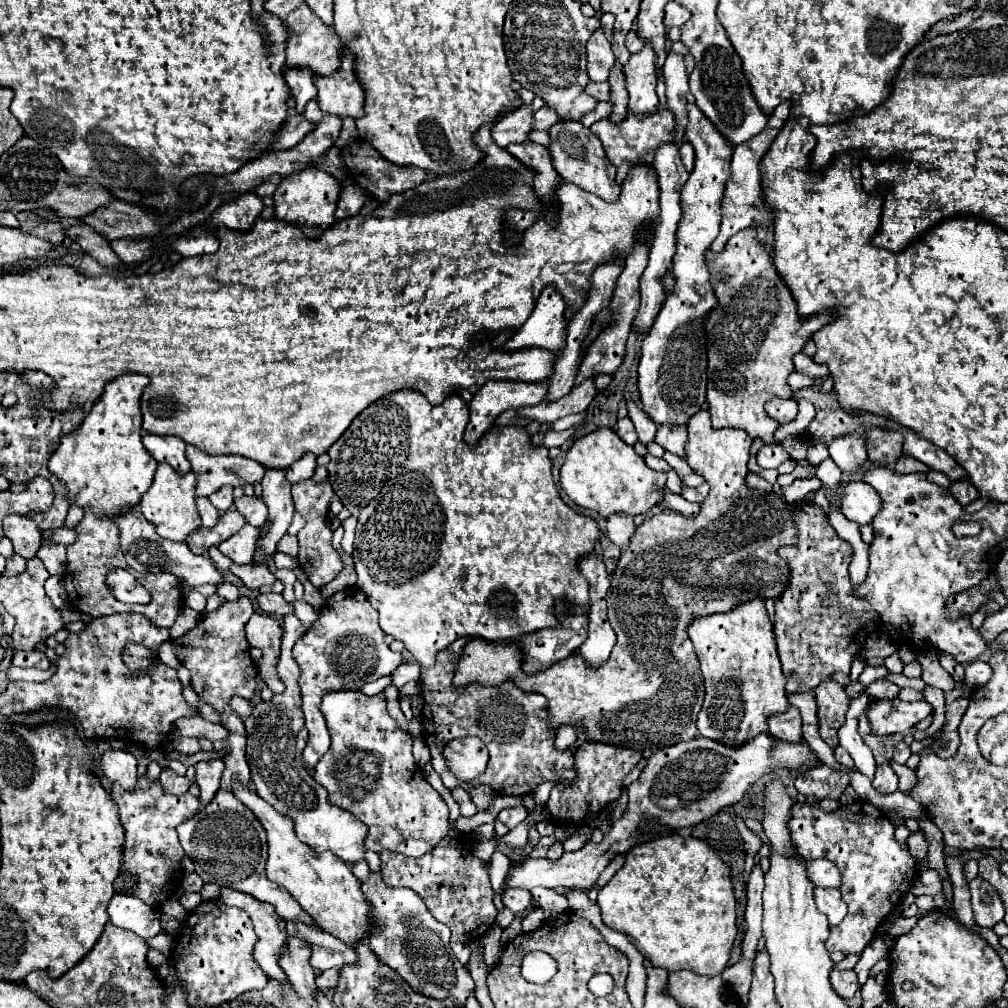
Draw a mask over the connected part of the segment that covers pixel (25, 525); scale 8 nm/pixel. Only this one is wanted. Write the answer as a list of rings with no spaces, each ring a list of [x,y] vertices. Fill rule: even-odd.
[[[8,515],[4,519],[4,535],[12,541],[14,553],[24,559],[32,559],[40,549],[41,530],[24,515]]]

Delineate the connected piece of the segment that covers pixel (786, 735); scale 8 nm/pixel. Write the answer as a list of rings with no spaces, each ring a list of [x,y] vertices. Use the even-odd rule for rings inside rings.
[[[790,707],[786,713],[770,717],[768,725],[770,733],[774,737],[782,737],[782,741],[802,741],[802,719],[794,707]]]

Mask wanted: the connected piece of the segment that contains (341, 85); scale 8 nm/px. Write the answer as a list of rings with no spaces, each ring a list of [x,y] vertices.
[[[344,51],[342,65],[336,73],[324,77],[314,75],[314,85],[318,89],[318,105],[324,113],[338,117],[364,117],[362,109],[362,85],[358,85],[358,77],[354,77],[354,55]]]

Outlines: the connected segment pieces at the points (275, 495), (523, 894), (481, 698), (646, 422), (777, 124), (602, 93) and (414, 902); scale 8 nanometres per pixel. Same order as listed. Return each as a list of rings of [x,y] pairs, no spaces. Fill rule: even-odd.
[[[266,469],[266,475],[262,479],[264,489],[264,503],[270,511],[270,531],[258,539],[258,551],[254,561],[262,561],[266,555],[276,553],[276,543],[286,535],[286,529],[292,523],[294,515],[294,501],[290,495],[290,483],[286,481],[284,469]]]
[[[506,889],[502,893],[502,903],[514,911],[514,913],[520,913],[524,911],[530,903],[532,903],[532,895],[528,889]]]
[[[448,645],[442,653],[436,655],[436,665],[422,669],[422,727],[424,739],[432,753],[432,767],[442,777],[448,789],[462,787],[470,789],[472,785],[458,781],[448,773],[442,749],[450,739],[460,739],[464,735],[474,735],[484,741],[490,751],[488,767],[484,775],[476,779],[476,785],[486,783],[498,795],[526,795],[534,791],[542,781],[572,781],[574,779],[574,753],[558,753],[550,741],[556,737],[548,727],[548,703],[546,697],[536,693],[526,693],[518,689],[512,681],[496,687],[484,687],[472,683],[468,689],[454,689],[452,677],[460,659],[462,645]]]
[[[626,401],[626,407],[628,407],[628,417],[632,419],[634,427],[636,427],[636,433],[638,433],[638,439],[642,443],[650,443],[656,435],[656,425],[650,421],[650,417],[634,403],[634,401]]]
[[[788,103],[778,105],[776,111],[768,117],[766,129],[764,129],[760,135],[752,137],[750,141],[746,141],[746,143],[742,143],[742,145],[738,145],[738,147],[734,149],[734,153],[732,153],[732,177],[730,177],[728,183],[726,183],[726,191],[724,191],[724,199],[722,199],[720,235],[718,235],[718,237],[714,239],[714,243],[710,245],[710,249],[712,249],[714,253],[720,253],[720,251],[726,247],[728,239],[730,239],[734,233],[738,233],[738,231],[742,231],[742,229],[748,229],[748,227],[754,227],[756,233],[758,233],[758,235],[756,235],[758,241],[766,243],[766,233],[768,233],[768,227],[770,227],[770,223],[772,223],[772,213],[766,209],[764,199],[762,199],[760,161],[762,161],[762,157],[768,153],[768,149],[770,149],[772,141],[776,139],[776,135],[780,133],[782,125],[786,123],[788,113],[790,113],[790,105],[788,105]]]
[[[588,81],[586,85],[586,93],[592,97],[596,97],[596,101],[608,101],[610,99],[610,89],[608,89],[608,83],[594,83],[594,81]]]
[[[370,873],[362,883],[362,891],[372,905],[374,919],[382,921],[382,927],[368,939],[374,955],[378,955],[384,965],[394,969],[418,993],[440,1001],[454,999],[458,1007],[462,1007],[474,989],[474,981],[470,971],[450,949],[450,929],[428,913],[424,901],[414,891],[388,887],[378,873]]]

